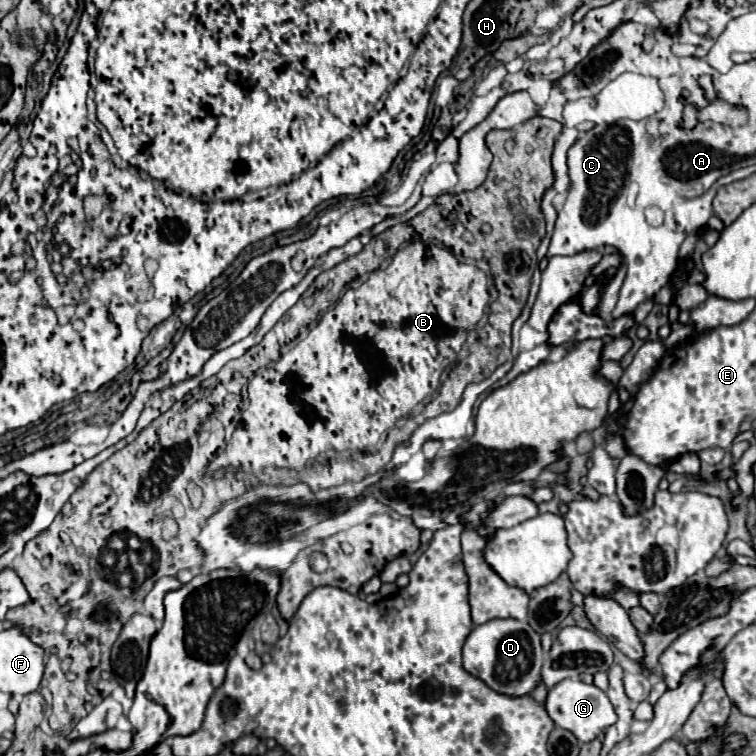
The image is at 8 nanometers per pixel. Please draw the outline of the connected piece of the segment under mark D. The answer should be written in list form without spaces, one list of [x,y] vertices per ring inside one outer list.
[[[497,618],[475,626],[463,646],[463,668],[475,678],[483,680],[491,690],[509,698],[533,694],[533,690],[541,684],[541,664],[543,650],[539,634],[527,622],[513,618]]]

